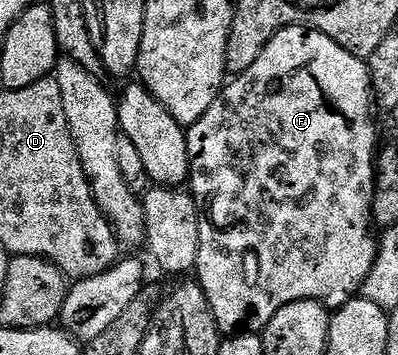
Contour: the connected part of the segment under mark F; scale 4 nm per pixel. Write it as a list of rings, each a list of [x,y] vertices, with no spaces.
[[[290,26],[277,32],[273,40],[265,44],[261,56],[253,60],[250,68],[234,75],[224,85],[217,100],[213,100],[209,112],[205,112],[205,116],[201,116],[201,120],[197,120],[197,124],[187,130],[191,165],[189,193],[195,199],[200,217],[200,251],[193,270],[195,274],[199,273],[199,287],[209,300],[209,308],[213,312],[215,323],[219,325],[220,335],[262,335],[269,320],[273,320],[273,316],[277,316],[277,312],[281,312],[285,304],[313,300],[328,308],[338,308],[362,291],[369,276],[369,268],[373,268],[373,260],[379,251],[371,216],[377,173],[377,122],[375,126],[371,110],[373,111],[371,73],[367,71],[366,61],[345,52],[341,44],[329,40],[329,36],[321,32],[307,26]]]

